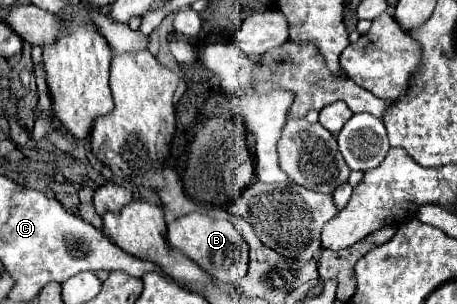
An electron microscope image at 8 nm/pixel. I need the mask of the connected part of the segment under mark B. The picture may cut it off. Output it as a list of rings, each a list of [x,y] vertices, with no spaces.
[[[189,213],[167,225],[167,239],[183,255],[195,261],[205,273],[223,283],[237,283],[247,275],[249,269],[249,249],[241,233],[227,219],[213,219],[203,213]]]

